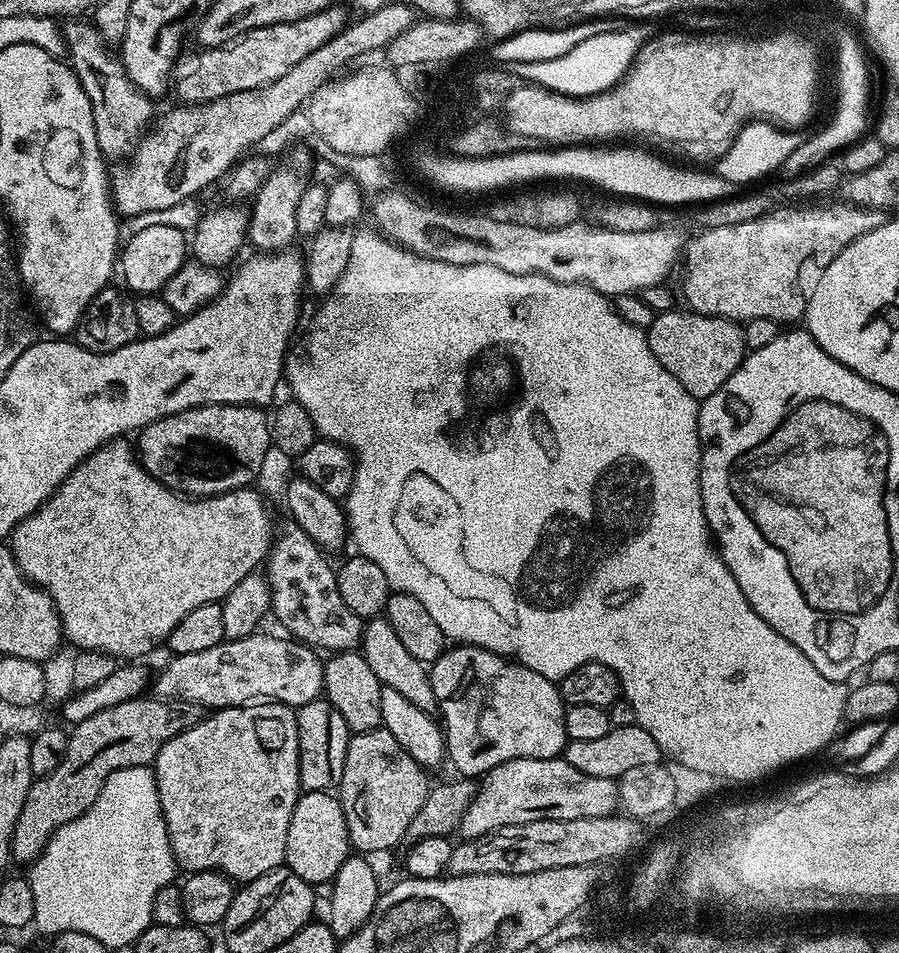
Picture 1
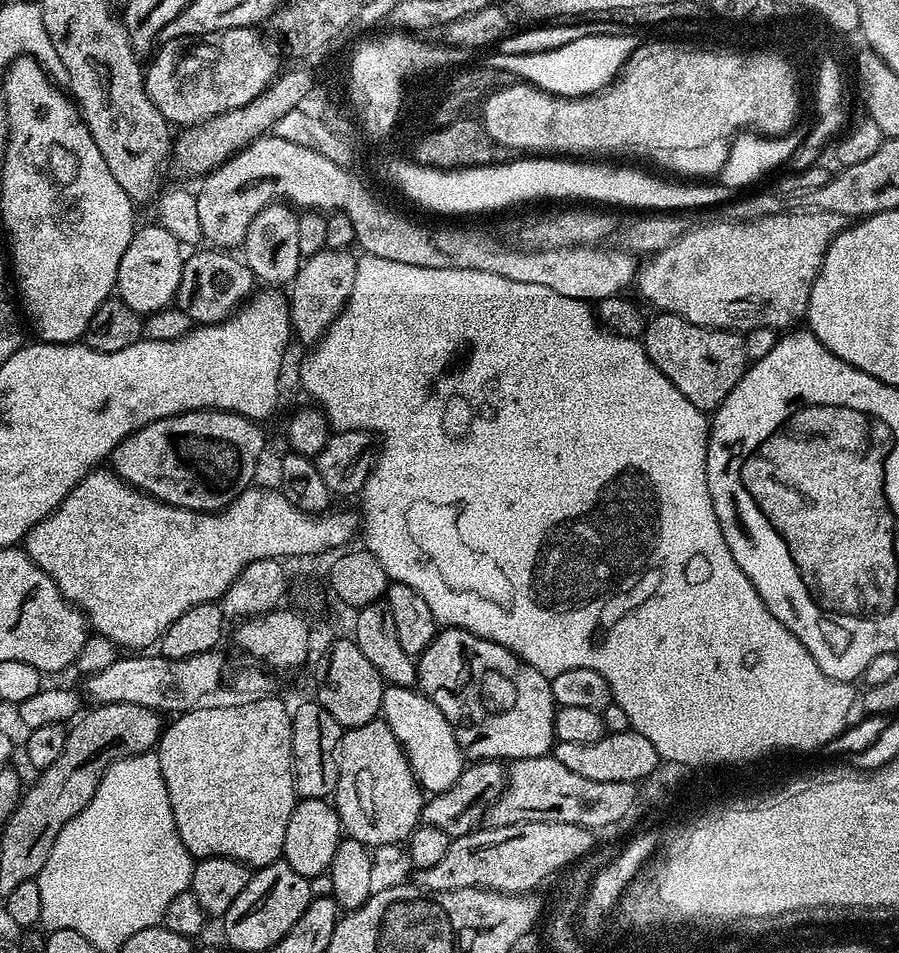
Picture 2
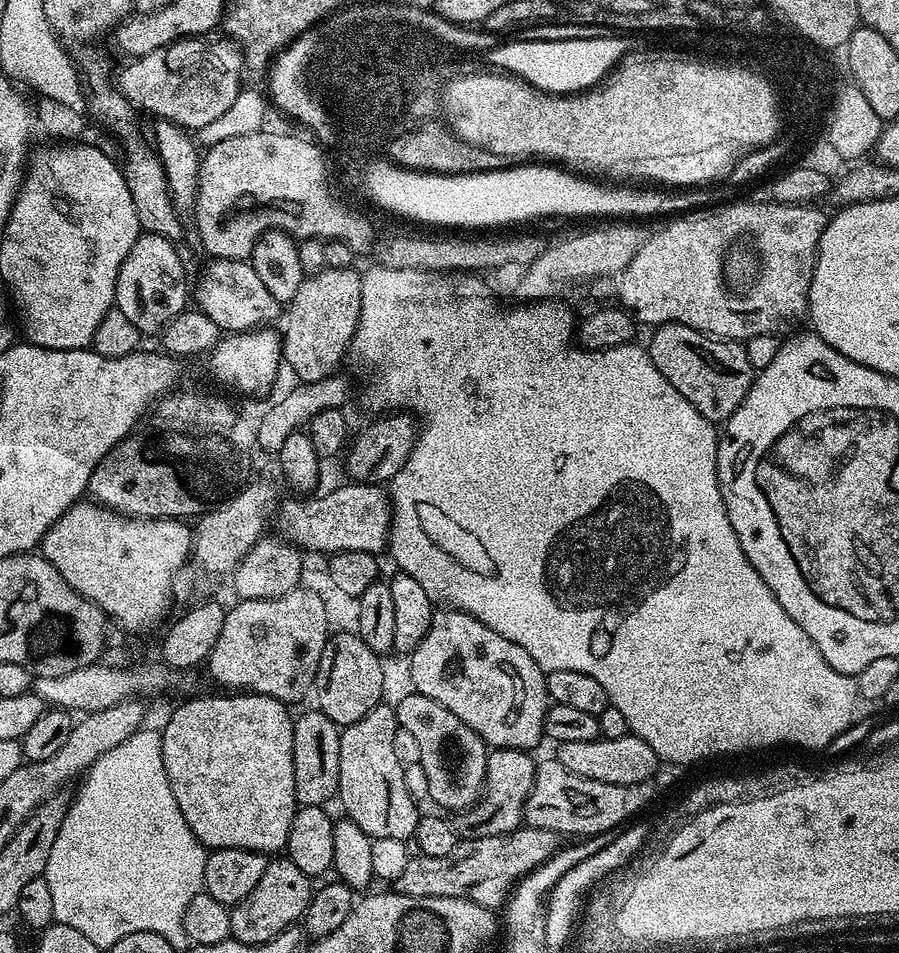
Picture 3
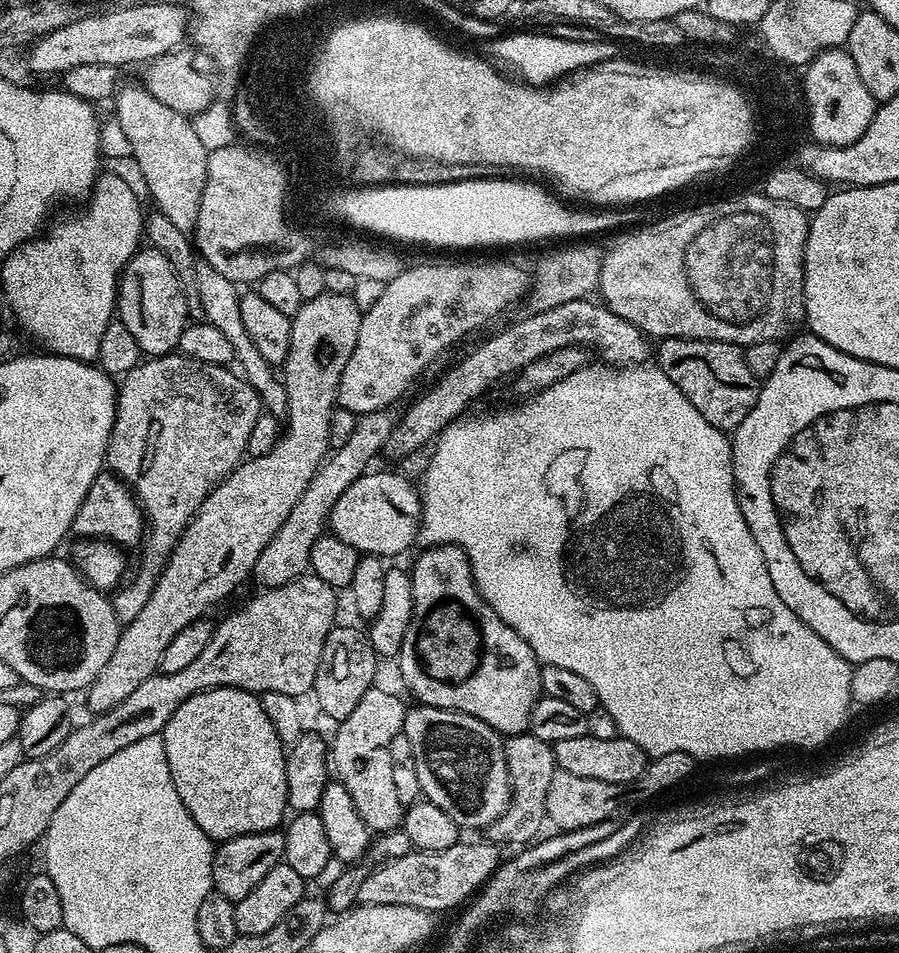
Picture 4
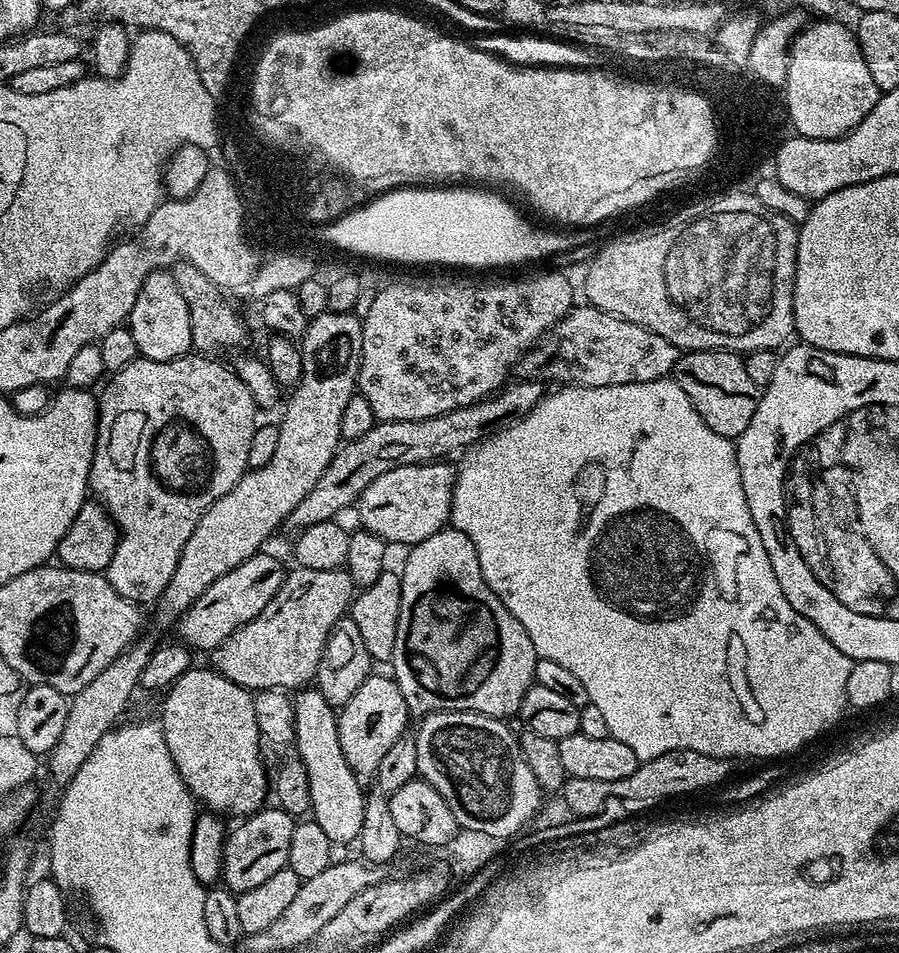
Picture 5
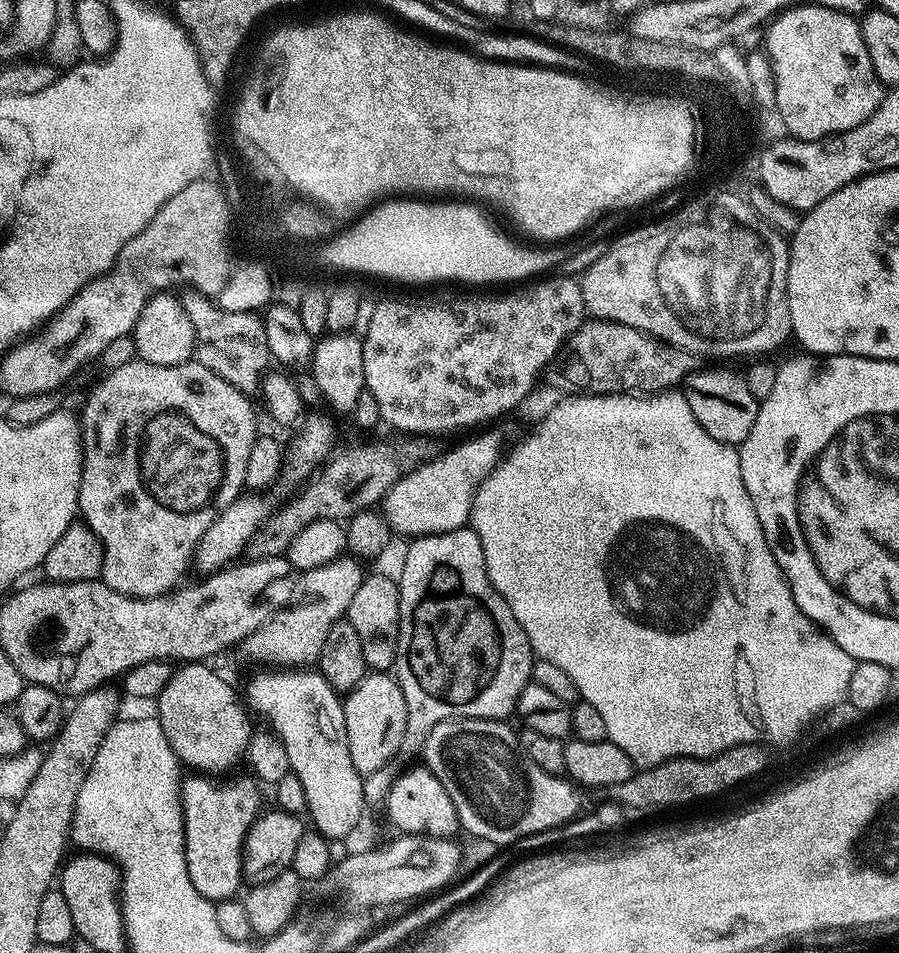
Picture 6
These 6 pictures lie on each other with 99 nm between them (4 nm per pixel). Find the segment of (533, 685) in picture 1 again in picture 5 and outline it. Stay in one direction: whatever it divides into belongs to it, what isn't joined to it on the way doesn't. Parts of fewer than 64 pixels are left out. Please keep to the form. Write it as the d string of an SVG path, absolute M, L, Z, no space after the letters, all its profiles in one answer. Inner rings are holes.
M445 526L440 531L430 534L422 542L411 545L407 549L408 557L404 560L404 568L399 569L402 582L402 610L398 618L398 638L394 638L394 654L390 661L391 675L394 677L398 690L402 690L402 698L406 698L406 706L413 717L423 718L432 712L477 712L483 716L495 716L497 718L515 717L522 706L522 698L526 690L532 687L536 678L537 655L534 650L534 642L530 642L530 634L522 630L522 622L506 610L506 606L490 590L486 578L482 578L482 566L478 566L478 550L474 550L474 542L466 534L462 534L457 528Z

